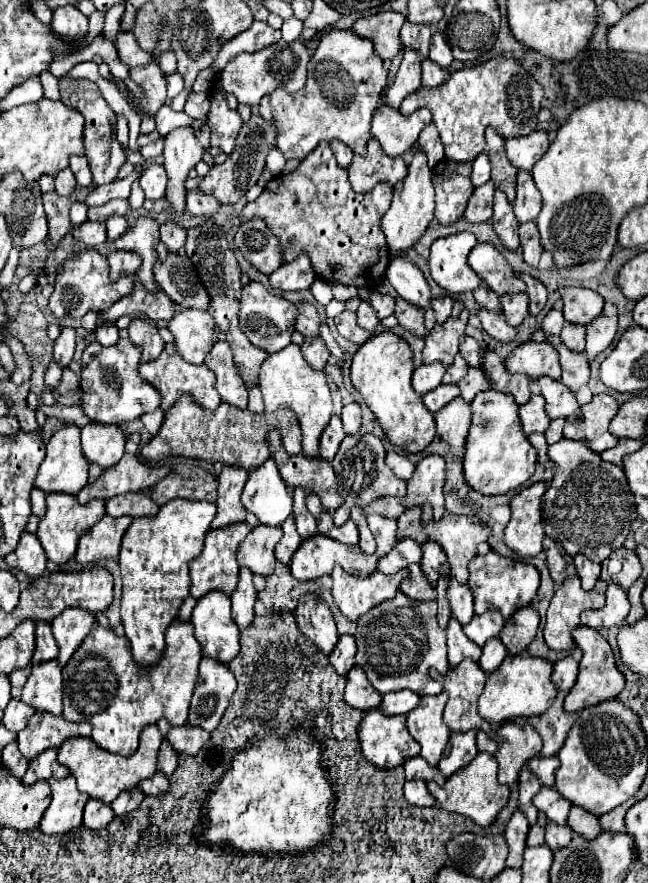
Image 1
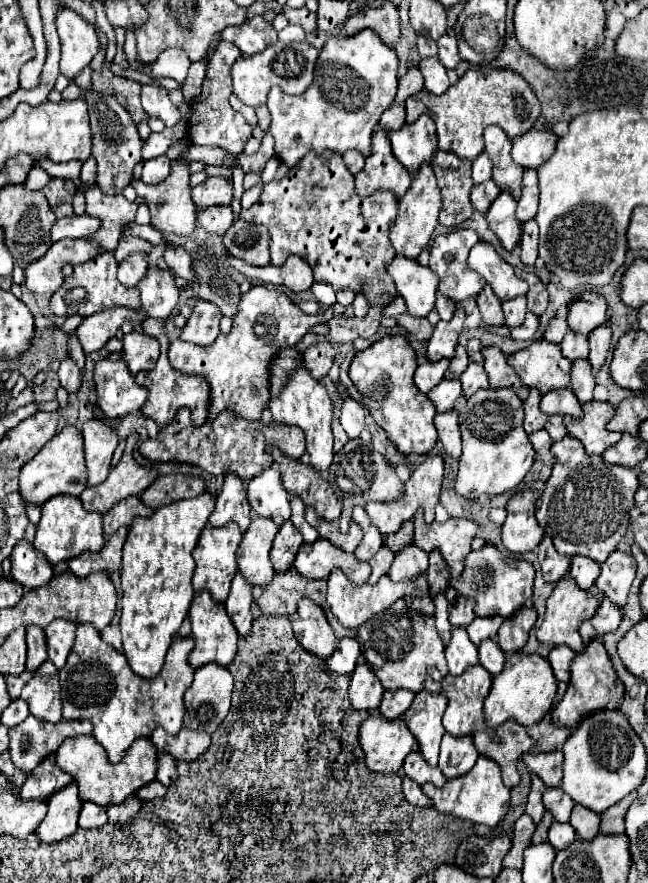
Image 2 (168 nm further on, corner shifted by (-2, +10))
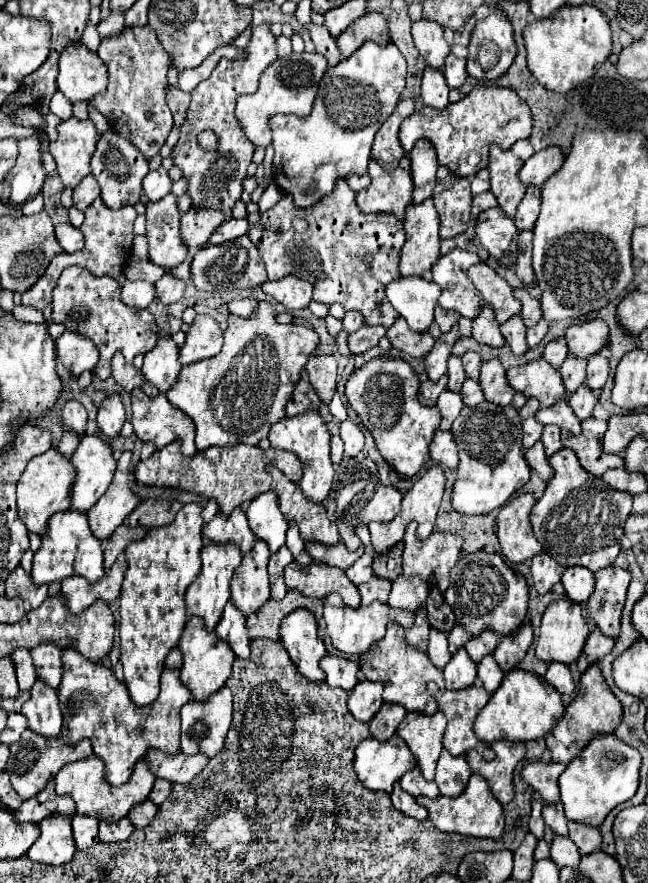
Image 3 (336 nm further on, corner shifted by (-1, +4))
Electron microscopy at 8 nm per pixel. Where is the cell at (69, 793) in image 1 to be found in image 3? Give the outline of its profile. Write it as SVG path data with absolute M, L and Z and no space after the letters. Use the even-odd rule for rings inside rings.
M45 818L41 824L41 836L27 852L27 858L39 864L61 866L67 864L75 854L75 840L69 818Z

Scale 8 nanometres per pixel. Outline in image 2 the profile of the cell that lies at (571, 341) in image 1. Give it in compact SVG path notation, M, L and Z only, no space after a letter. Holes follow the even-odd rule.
M568 330L560 346L562 346L562 354L568 360L576 360L576 358L586 358L588 356L588 336L578 336L576 332Z

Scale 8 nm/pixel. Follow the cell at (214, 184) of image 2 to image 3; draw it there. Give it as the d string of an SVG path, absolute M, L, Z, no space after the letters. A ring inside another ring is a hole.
M191 208L181 216L181 238L185 240L187 250L199 250L209 244L209 238L217 226L223 224L223 214L217 210L195 210Z

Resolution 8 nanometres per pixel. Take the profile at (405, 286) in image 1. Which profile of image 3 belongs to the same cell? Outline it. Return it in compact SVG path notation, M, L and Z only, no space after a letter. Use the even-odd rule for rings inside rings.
M399 278L387 286L387 298L407 320L413 332L427 332L433 322L433 310L441 288L425 278Z

